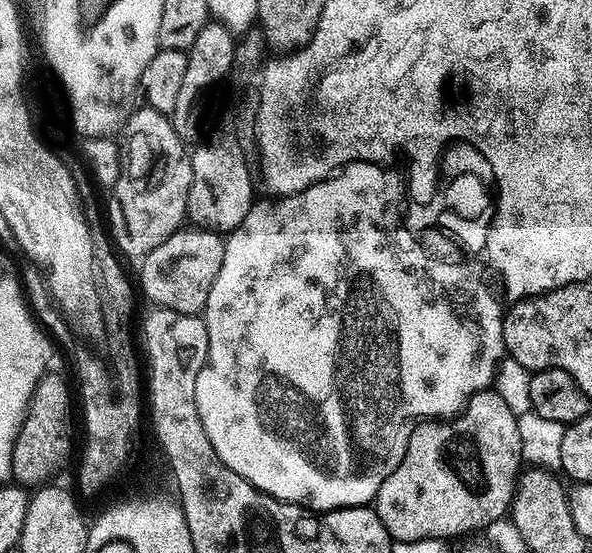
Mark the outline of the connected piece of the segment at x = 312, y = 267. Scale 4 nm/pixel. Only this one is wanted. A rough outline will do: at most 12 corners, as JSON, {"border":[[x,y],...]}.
{"border":[[371,161],[250,213],[197,411],[254,489],[374,502],[494,386],[486,280]]}

